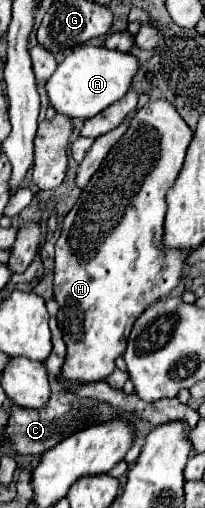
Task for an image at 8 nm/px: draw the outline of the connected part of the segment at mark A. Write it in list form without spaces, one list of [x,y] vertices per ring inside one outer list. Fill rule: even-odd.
[[[82,46],[66,56],[46,82],[50,104],[56,108],[56,112],[70,118],[92,118],[106,106],[118,102],[130,90],[130,82],[138,66],[138,58],[130,52],[108,50],[104,46]]]

